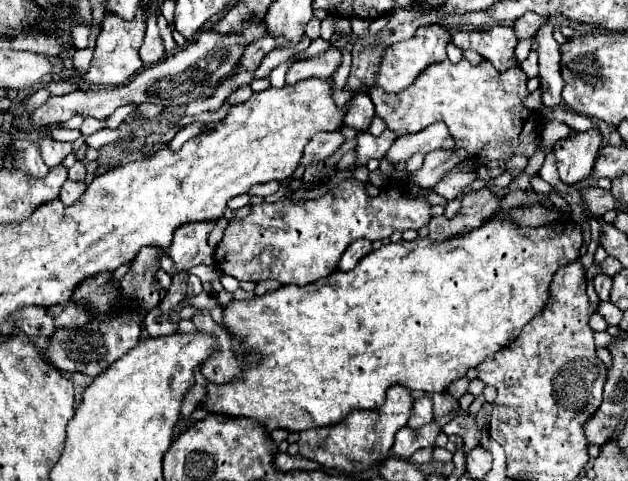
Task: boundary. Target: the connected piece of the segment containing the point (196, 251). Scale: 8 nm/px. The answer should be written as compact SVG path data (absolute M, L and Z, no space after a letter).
M198 222L196 226L180 226L176 230L172 246L168 246L168 256L174 260L176 270L188 270L188 256L194 258L194 266L198 264L214 264L212 248L206 244L208 234L216 222Z

